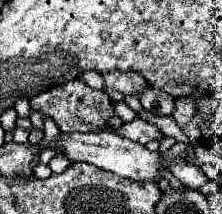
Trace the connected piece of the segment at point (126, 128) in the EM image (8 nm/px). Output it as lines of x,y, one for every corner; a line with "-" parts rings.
136,118
136,120
132,120
132,122
128,122
128,124
122,124
118,130
114,130
114,128
110,128
110,126
106,126
106,130
116,132
116,134
120,134
122,138
134,140
134,142
138,142
138,144
148,144
150,140
156,140
156,138
162,140
162,138
164,138
164,134
162,134
156,126
144,122
142,118

